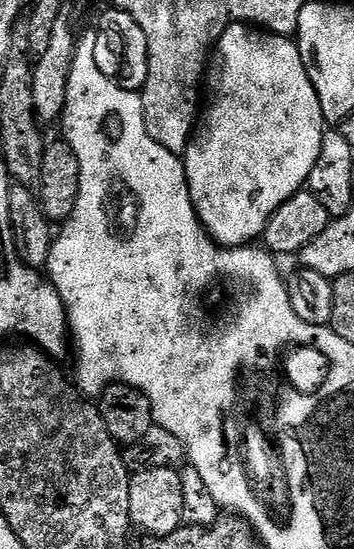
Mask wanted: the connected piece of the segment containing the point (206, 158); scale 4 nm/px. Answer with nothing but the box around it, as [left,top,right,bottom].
[184,22,324,248]

